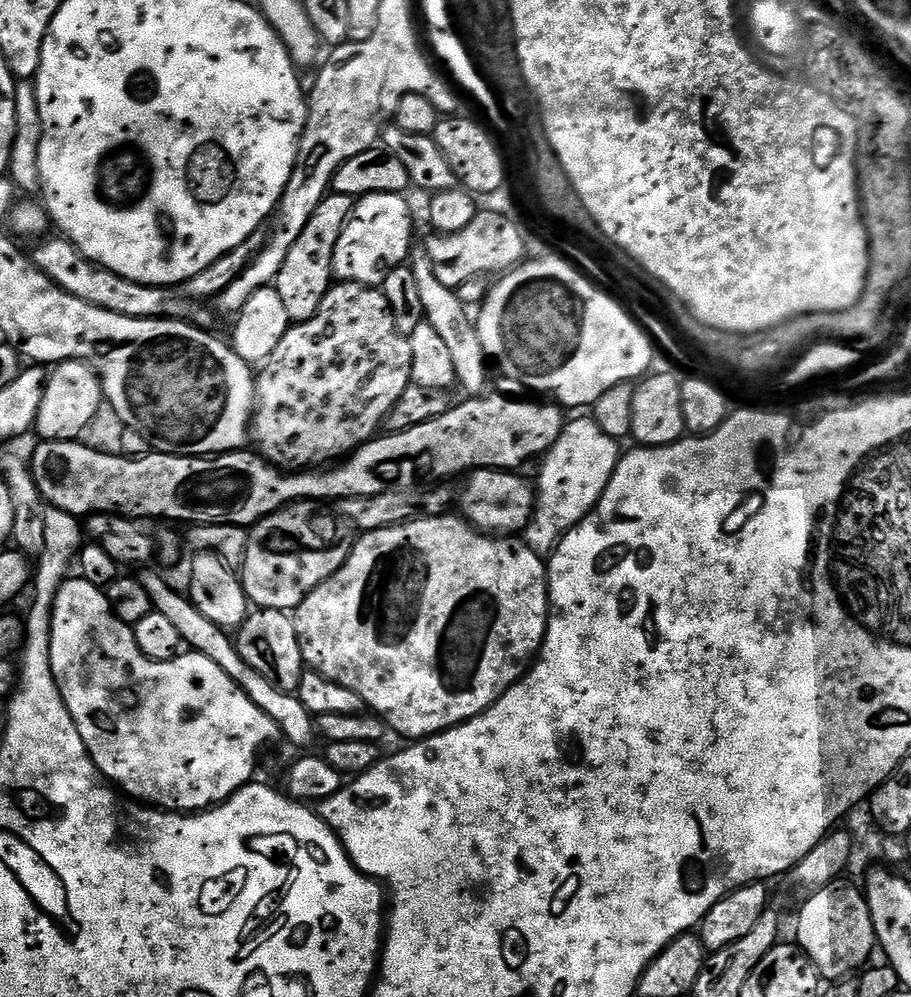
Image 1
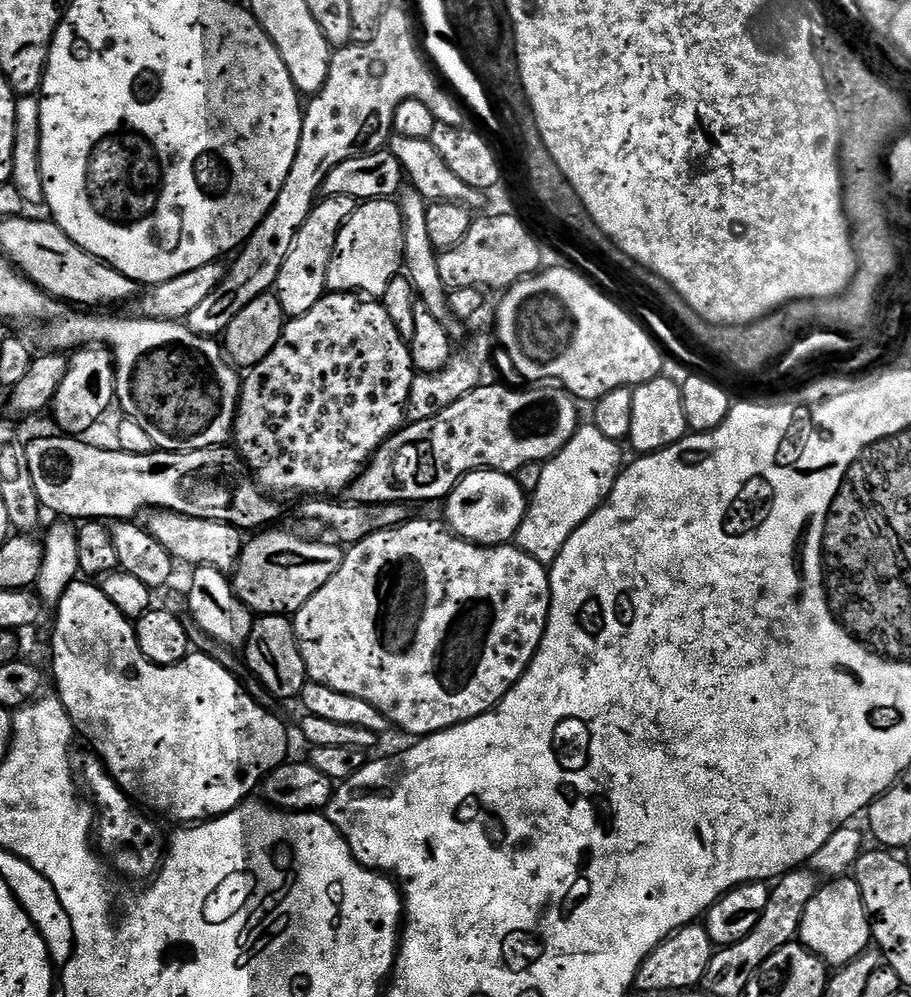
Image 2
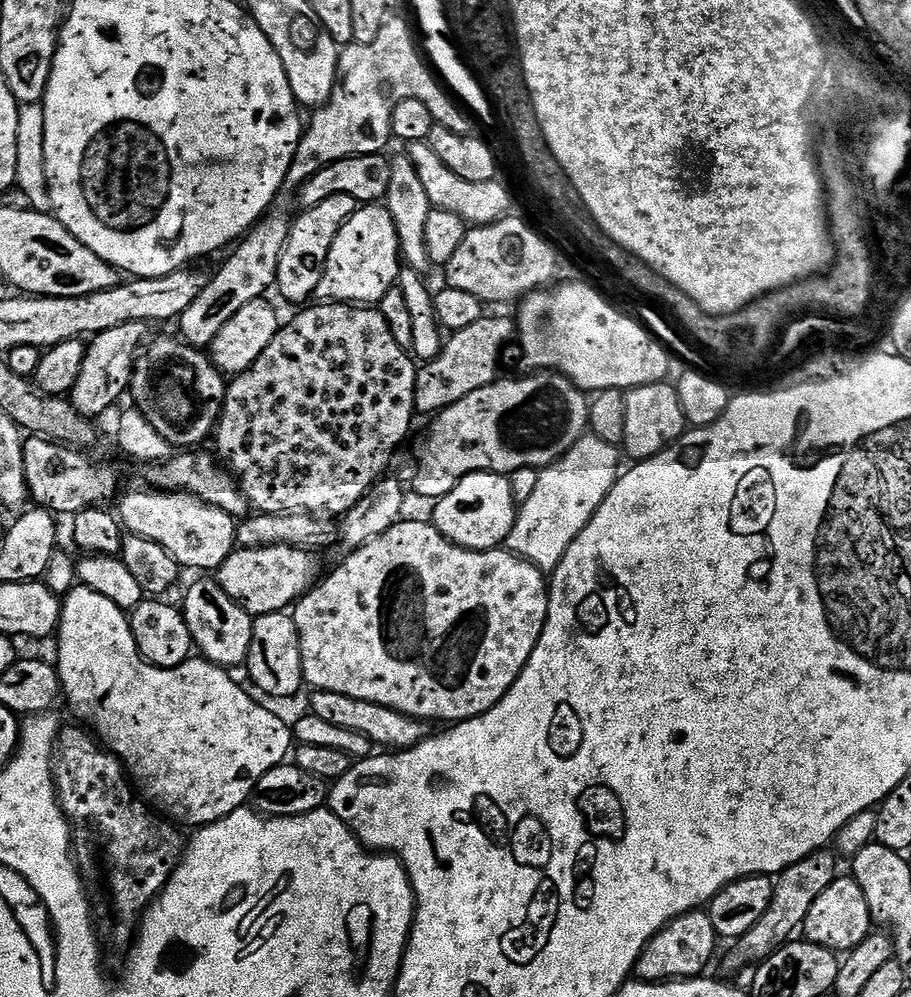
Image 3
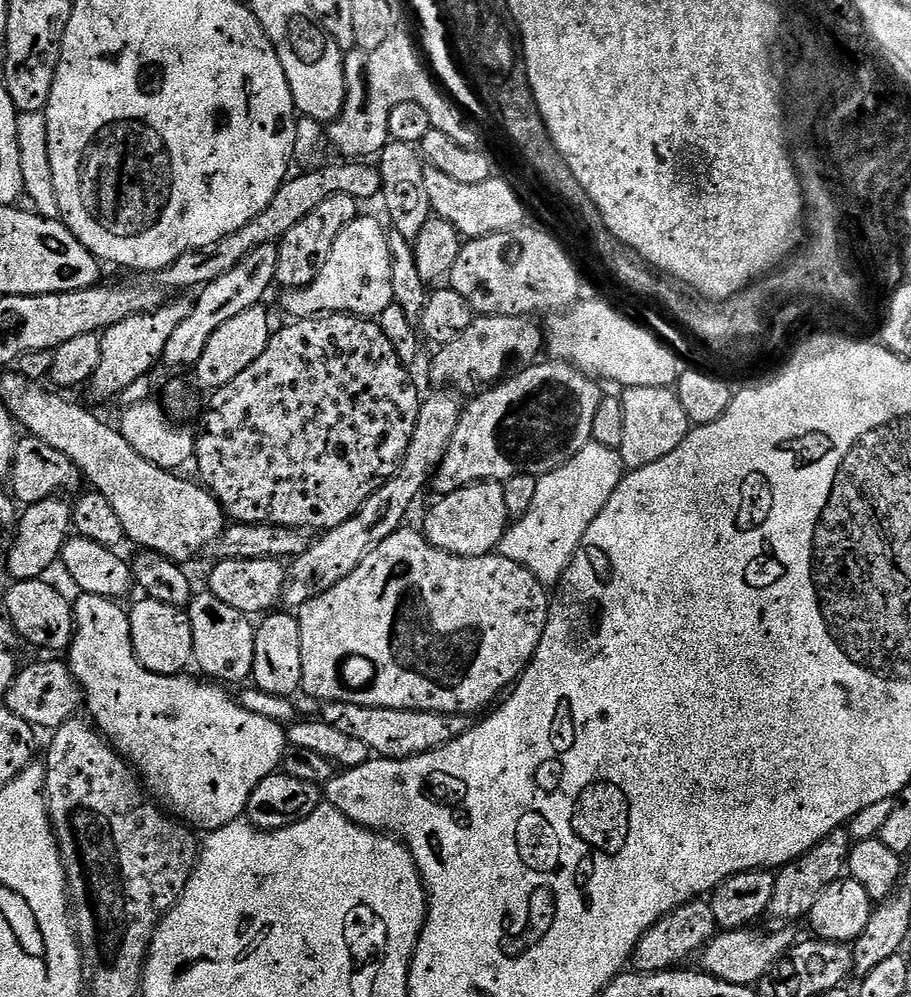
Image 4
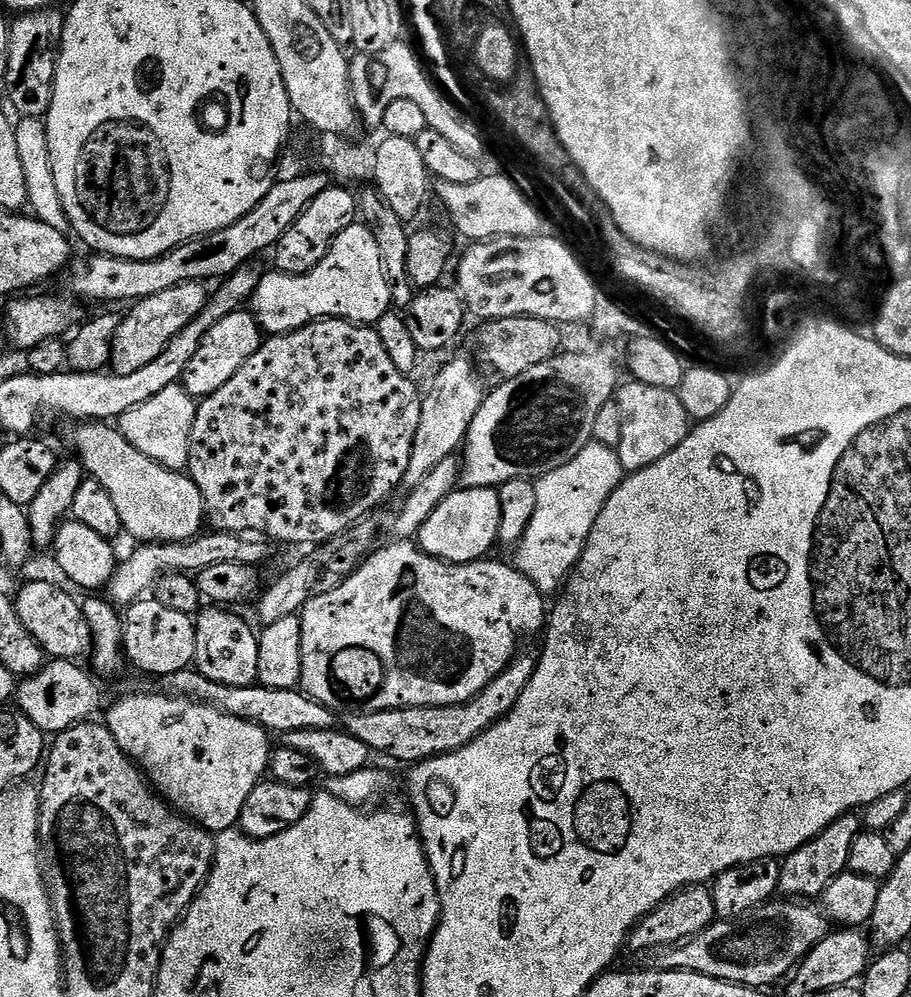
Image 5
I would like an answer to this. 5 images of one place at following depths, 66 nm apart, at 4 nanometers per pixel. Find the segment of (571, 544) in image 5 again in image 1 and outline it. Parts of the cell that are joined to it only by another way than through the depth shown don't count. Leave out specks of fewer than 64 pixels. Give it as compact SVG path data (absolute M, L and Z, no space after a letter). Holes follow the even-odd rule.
M569 419L562 434L543 457L538 479L538 495L532 521L522 533L523 543L541 554L555 552L560 539L575 524L581 524L602 498L622 455L621 445L603 432L595 420Z

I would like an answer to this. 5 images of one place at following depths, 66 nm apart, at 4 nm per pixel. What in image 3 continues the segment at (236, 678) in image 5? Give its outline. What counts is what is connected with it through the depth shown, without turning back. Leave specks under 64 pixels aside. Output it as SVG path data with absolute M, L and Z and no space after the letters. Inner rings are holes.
M208 578L192 585L186 592L182 611L193 643L199 651L201 648L205 659L223 668L241 667L247 663L254 618L233 602L215 579Z

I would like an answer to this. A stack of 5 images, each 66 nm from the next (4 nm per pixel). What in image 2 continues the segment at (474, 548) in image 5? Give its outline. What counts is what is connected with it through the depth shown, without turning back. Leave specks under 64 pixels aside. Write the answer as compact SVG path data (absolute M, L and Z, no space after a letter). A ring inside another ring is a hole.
M491 470L467 472L443 501L443 519L455 536L480 544L483 548L495 548L515 541L516 532L528 512L528 502L529 497L515 475Z

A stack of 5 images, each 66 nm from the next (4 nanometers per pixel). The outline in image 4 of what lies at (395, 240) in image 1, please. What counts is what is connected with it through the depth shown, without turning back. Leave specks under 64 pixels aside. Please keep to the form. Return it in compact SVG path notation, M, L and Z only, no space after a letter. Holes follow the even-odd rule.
M357 215L356 219L345 224L344 229L334 238L334 250L330 250L330 258L326 258L326 266L305 288L294 288L283 293L284 308L289 317L307 320L310 316L319 316L326 312L349 312L351 316L378 318L386 306L394 303L390 286L390 246L388 245L389 229L383 228L372 216Z

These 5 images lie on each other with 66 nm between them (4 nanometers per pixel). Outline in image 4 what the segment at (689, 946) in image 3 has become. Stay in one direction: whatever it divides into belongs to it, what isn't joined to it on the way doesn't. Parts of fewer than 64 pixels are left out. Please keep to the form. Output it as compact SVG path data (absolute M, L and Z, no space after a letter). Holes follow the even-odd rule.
M697 898L667 912L658 923L642 934L638 946L632 951L630 968L633 972L670 972L679 969L692 955L703 953L717 934L716 919L711 903Z

